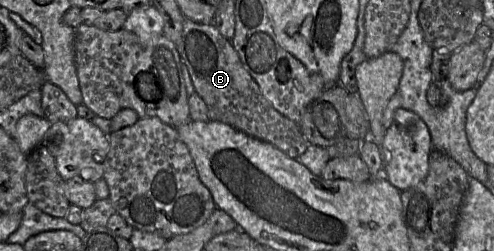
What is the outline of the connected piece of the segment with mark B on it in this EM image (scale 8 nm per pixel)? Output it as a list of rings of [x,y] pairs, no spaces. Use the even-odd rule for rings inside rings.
[[[184,20],[176,48],[186,66],[197,95],[204,101],[211,121],[231,126],[251,137],[270,143],[288,157],[302,155],[310,143],[299,124],[280,114],[261,94],[259,86],[242,65],[231,42],[212,24]]]

